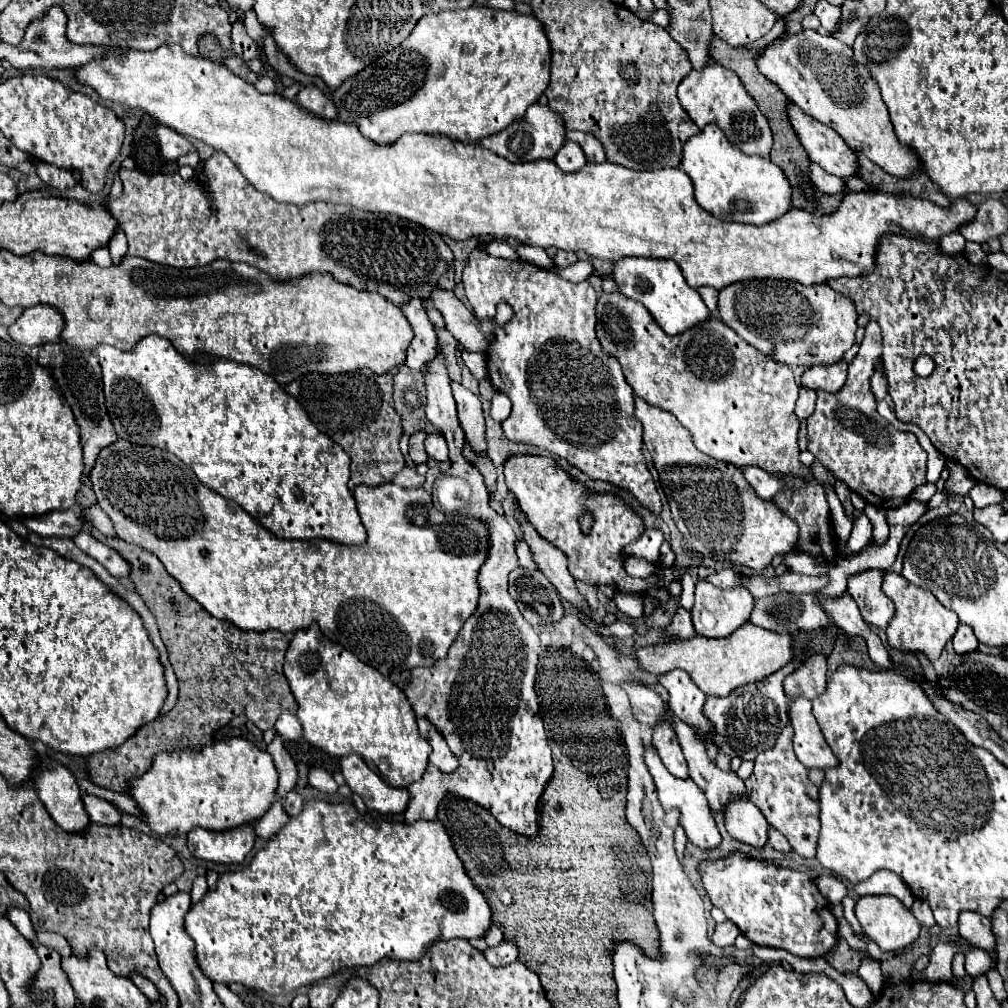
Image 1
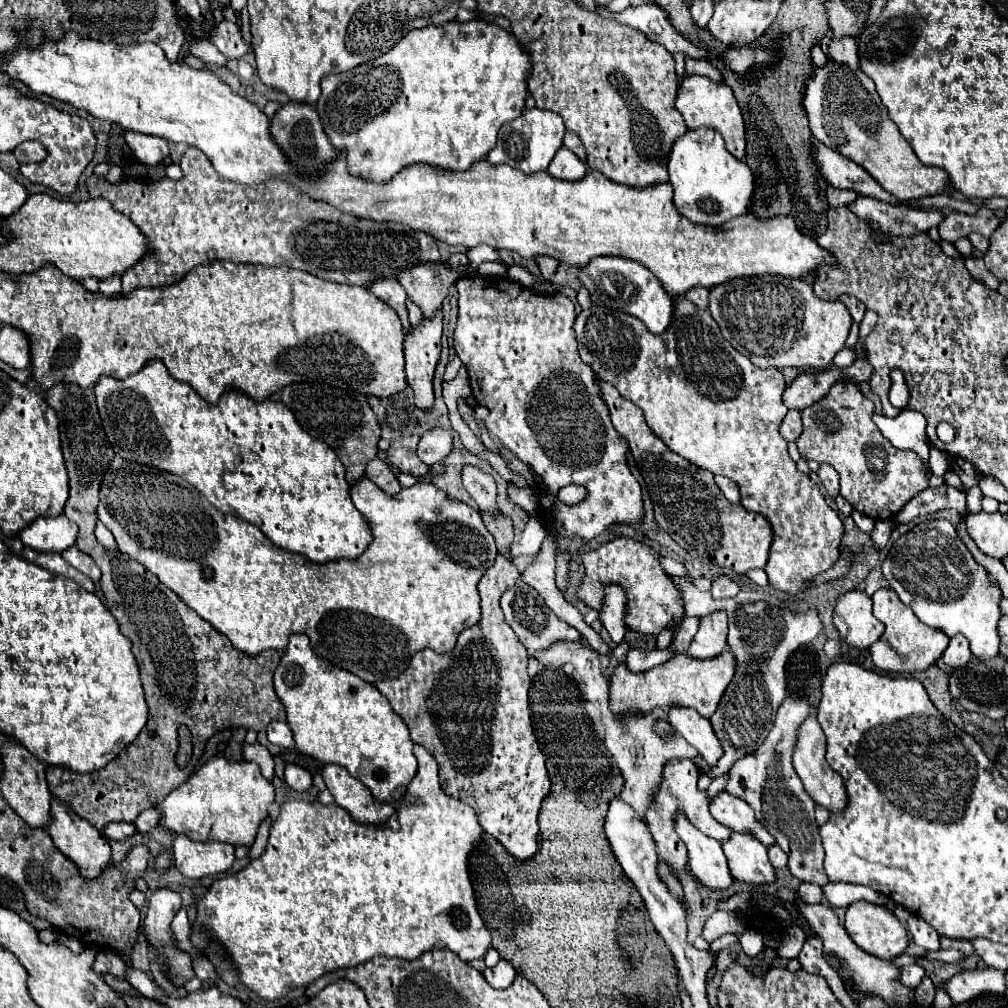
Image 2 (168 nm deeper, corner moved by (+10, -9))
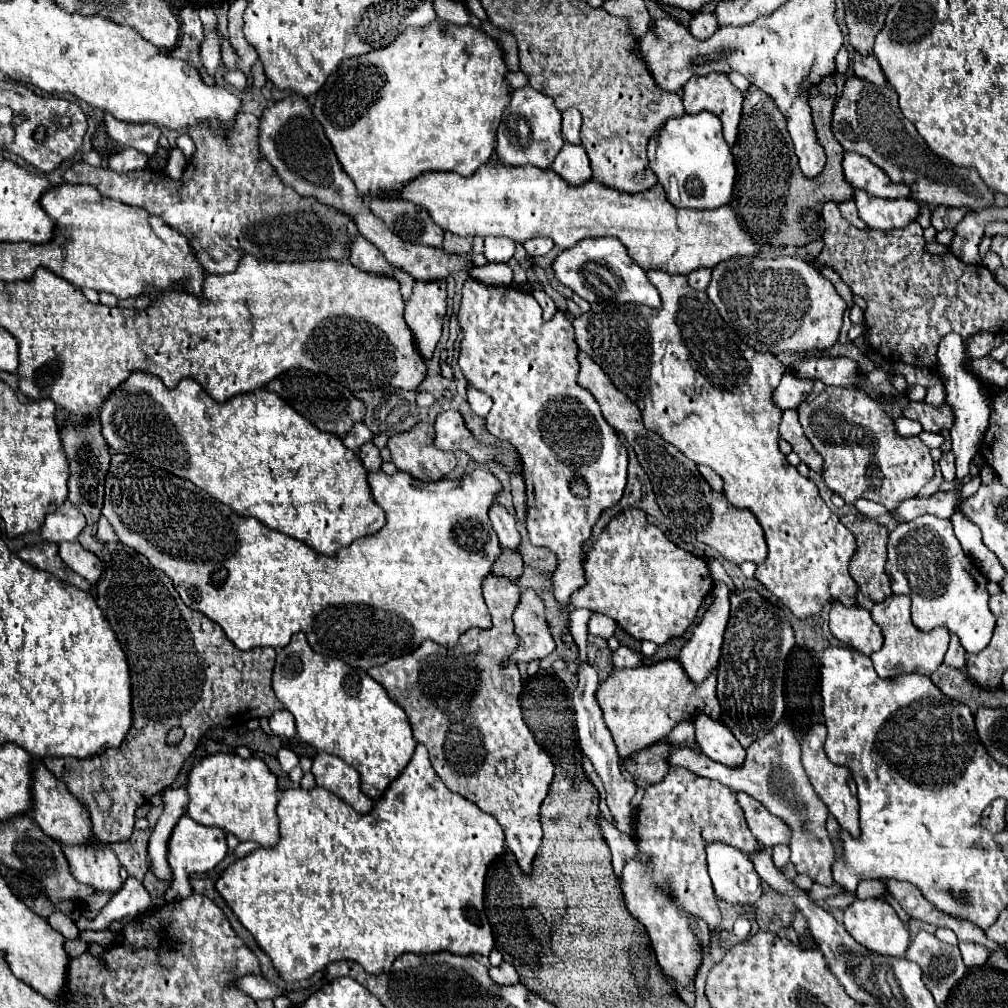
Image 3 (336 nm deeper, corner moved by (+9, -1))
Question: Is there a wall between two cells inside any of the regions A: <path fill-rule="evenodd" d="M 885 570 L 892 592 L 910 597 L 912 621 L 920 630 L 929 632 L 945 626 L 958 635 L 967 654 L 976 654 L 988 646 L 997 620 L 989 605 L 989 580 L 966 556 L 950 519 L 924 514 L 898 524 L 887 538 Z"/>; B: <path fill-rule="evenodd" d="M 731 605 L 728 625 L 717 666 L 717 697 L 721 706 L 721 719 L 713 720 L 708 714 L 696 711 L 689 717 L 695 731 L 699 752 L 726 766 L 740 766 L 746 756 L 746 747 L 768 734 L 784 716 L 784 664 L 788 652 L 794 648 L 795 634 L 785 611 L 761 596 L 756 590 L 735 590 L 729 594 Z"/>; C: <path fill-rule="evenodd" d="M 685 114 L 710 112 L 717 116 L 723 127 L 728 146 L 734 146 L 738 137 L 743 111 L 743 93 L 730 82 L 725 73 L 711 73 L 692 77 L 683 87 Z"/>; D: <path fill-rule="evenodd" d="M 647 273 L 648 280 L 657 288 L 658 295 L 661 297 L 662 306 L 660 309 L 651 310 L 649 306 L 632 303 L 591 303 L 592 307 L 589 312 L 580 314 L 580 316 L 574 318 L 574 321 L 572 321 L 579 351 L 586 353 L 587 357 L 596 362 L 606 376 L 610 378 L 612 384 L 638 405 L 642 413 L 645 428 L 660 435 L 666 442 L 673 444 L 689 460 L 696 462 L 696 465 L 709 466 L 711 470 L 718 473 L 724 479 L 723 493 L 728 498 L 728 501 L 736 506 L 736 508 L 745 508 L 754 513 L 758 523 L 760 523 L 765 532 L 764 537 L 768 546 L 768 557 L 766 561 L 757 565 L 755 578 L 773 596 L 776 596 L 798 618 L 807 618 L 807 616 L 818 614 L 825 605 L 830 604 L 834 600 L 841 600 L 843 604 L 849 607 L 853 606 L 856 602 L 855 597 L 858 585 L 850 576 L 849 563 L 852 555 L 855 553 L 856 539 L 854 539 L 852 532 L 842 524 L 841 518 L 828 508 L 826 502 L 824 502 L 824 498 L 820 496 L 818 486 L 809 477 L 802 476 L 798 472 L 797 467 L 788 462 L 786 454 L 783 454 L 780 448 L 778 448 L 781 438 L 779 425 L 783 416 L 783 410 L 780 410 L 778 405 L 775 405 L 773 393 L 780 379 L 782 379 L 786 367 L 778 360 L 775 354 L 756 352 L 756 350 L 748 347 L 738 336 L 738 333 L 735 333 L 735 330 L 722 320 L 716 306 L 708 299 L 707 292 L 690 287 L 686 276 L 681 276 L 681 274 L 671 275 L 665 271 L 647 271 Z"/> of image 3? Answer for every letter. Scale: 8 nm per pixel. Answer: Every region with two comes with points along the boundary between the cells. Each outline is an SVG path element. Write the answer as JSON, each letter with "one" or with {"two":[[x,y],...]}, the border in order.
{"A":"one","B":{"two":[[721,719],[731,734],[745,749]]},"C":"one","D":"one"}

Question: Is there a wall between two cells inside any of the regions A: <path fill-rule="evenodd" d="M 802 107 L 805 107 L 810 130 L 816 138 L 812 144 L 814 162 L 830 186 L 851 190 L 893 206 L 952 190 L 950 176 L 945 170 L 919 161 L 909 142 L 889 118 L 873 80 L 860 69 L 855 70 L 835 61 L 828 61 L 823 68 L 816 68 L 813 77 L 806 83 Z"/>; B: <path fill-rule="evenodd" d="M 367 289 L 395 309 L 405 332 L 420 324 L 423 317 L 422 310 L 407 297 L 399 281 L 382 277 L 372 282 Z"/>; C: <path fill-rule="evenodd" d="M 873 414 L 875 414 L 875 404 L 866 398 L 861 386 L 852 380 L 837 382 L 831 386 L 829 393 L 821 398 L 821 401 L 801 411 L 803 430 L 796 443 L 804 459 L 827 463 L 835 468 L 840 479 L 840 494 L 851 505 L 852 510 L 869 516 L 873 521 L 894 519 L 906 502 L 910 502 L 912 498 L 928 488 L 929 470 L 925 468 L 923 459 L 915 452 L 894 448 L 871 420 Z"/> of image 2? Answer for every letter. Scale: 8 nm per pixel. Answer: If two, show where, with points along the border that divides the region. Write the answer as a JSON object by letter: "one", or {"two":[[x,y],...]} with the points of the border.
{"A":{"two":[[816,141],[818,140],[826,147],[858,163],[900,202]]},"B":{"two":[[408,298],[405,301],[405,306],[408,322],[412,326]]},"C":"one"}

